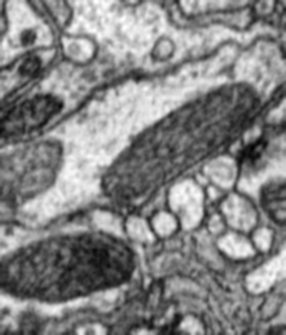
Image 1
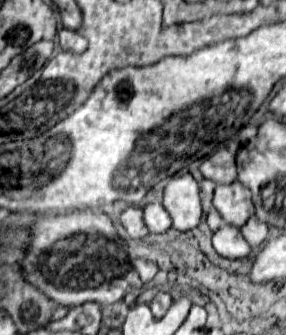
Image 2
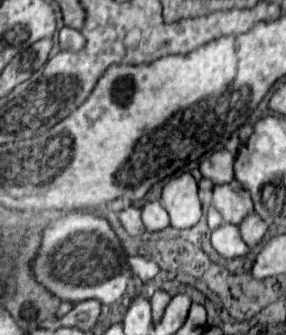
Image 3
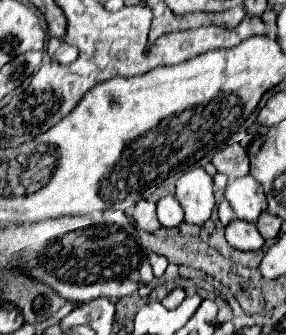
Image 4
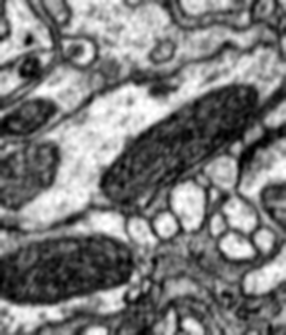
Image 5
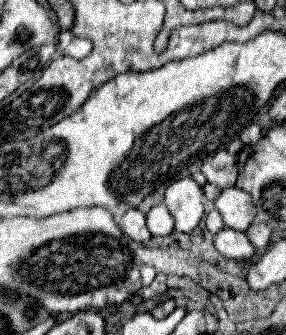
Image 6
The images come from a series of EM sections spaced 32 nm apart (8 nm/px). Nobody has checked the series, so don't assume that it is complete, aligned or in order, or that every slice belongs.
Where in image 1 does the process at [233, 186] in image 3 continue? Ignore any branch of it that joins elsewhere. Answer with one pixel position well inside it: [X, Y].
[239, 213]

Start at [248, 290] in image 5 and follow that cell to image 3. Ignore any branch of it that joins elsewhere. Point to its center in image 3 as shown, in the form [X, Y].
[285, 252]

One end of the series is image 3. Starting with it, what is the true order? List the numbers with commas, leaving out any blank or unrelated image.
3, 2, 4, 6, 1, 5

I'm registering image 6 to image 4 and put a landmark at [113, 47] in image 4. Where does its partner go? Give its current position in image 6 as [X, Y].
[125, 39]

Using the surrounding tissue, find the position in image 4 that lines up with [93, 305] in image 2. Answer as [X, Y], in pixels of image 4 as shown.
[105, 297]

